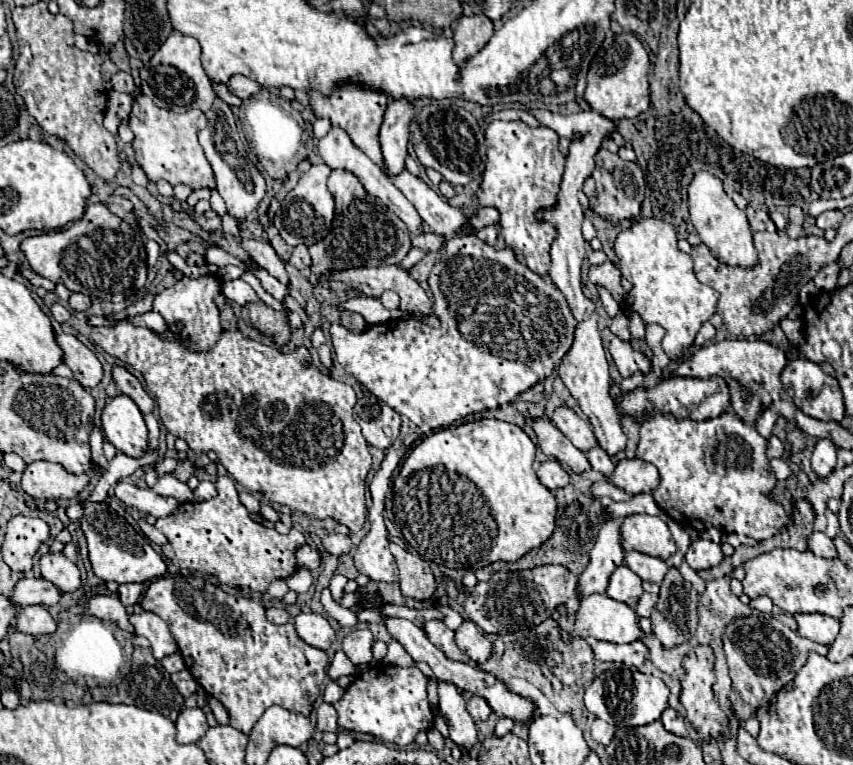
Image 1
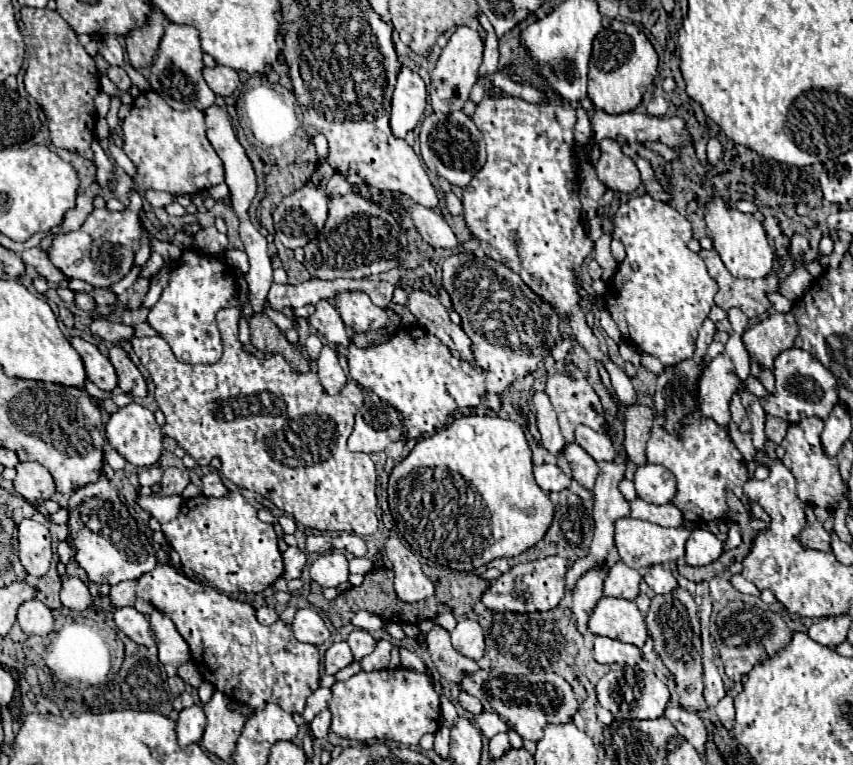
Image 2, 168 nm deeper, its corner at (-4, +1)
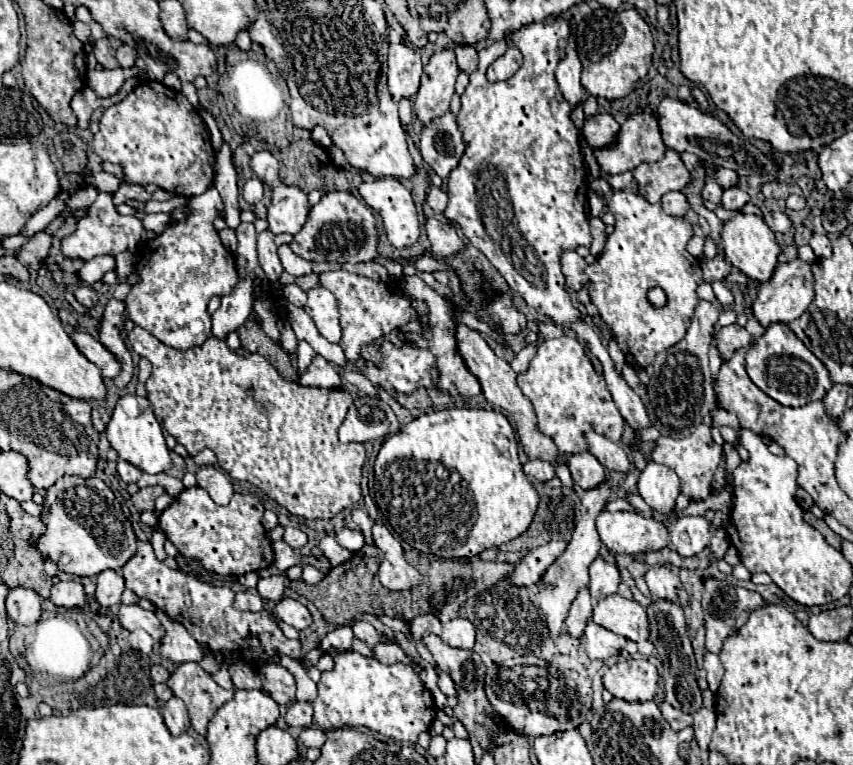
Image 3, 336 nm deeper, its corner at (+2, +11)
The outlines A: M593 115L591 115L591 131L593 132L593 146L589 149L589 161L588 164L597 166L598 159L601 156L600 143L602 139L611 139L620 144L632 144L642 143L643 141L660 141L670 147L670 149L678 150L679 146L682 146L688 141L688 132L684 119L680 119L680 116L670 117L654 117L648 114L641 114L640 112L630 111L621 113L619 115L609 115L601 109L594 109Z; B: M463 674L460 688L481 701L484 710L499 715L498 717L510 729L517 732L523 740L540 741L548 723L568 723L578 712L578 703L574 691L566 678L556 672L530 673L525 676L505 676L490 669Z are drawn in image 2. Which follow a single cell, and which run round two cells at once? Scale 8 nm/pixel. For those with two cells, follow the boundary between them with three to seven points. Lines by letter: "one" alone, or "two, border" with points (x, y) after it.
A: one
B: one

